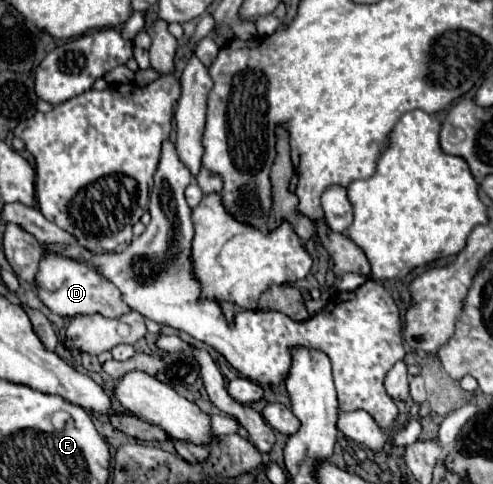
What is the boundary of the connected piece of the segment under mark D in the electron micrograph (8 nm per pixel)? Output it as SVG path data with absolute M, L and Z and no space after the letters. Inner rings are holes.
M46 253L40 259L40 267L38 267L34 285L36 285L40 301L50 311L64 315L64 317L94 315L94 313L100 313L104 317L120 317L130 311L130 307L126 307L126 303L122 301L122 295L120 295L118 287L114 287L114 283L110 283L106 277L98 275L98 271L86 267L84 263L62 257L58 253Z

